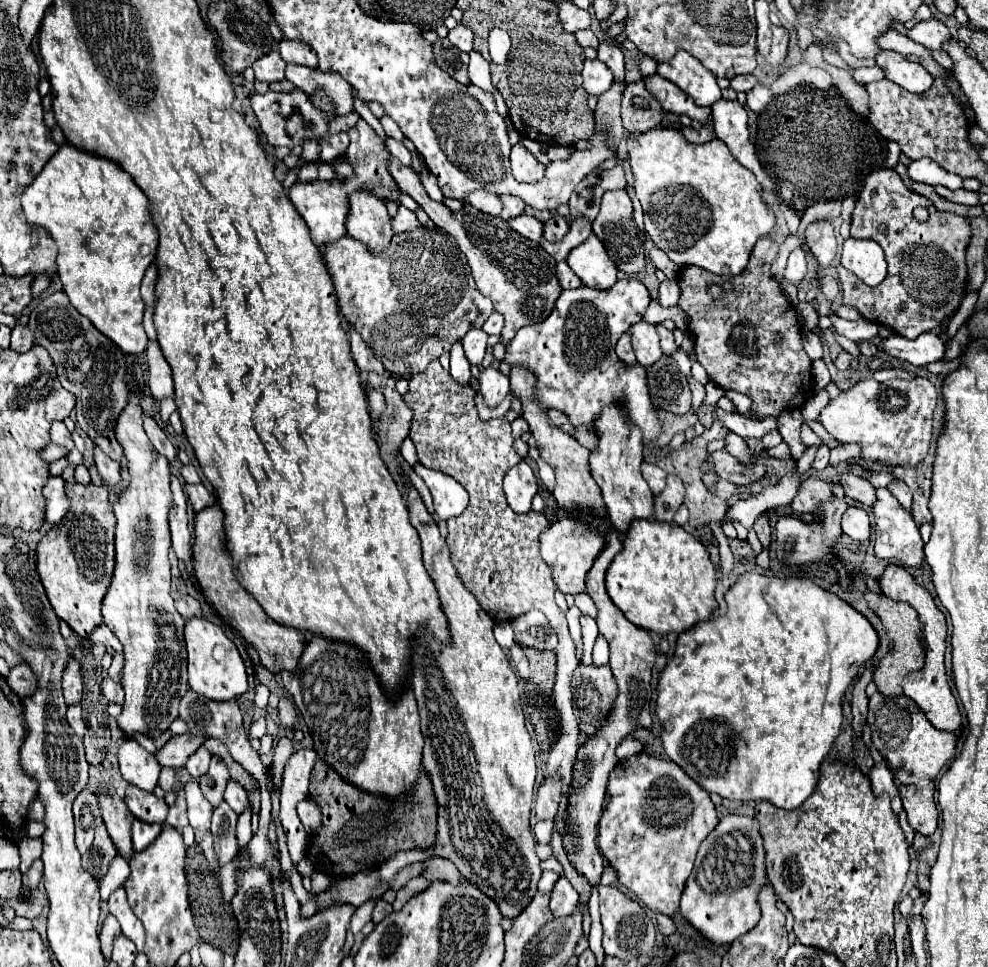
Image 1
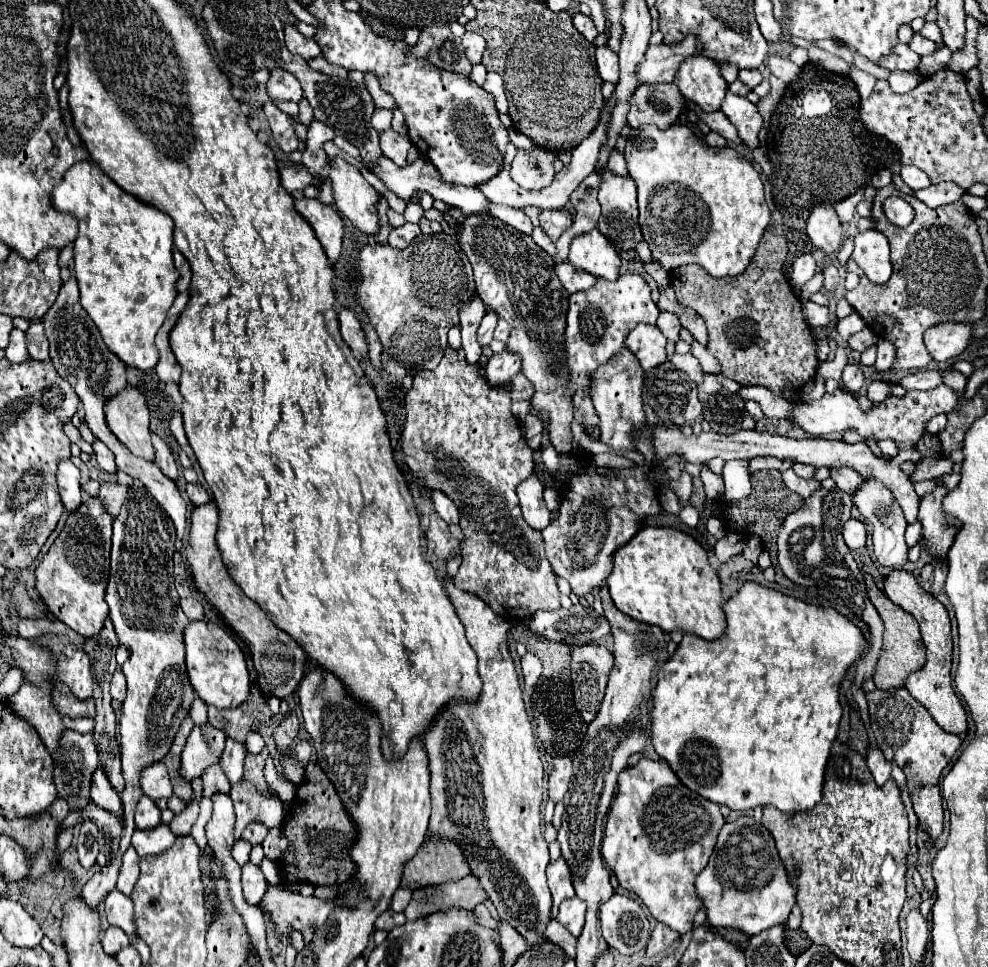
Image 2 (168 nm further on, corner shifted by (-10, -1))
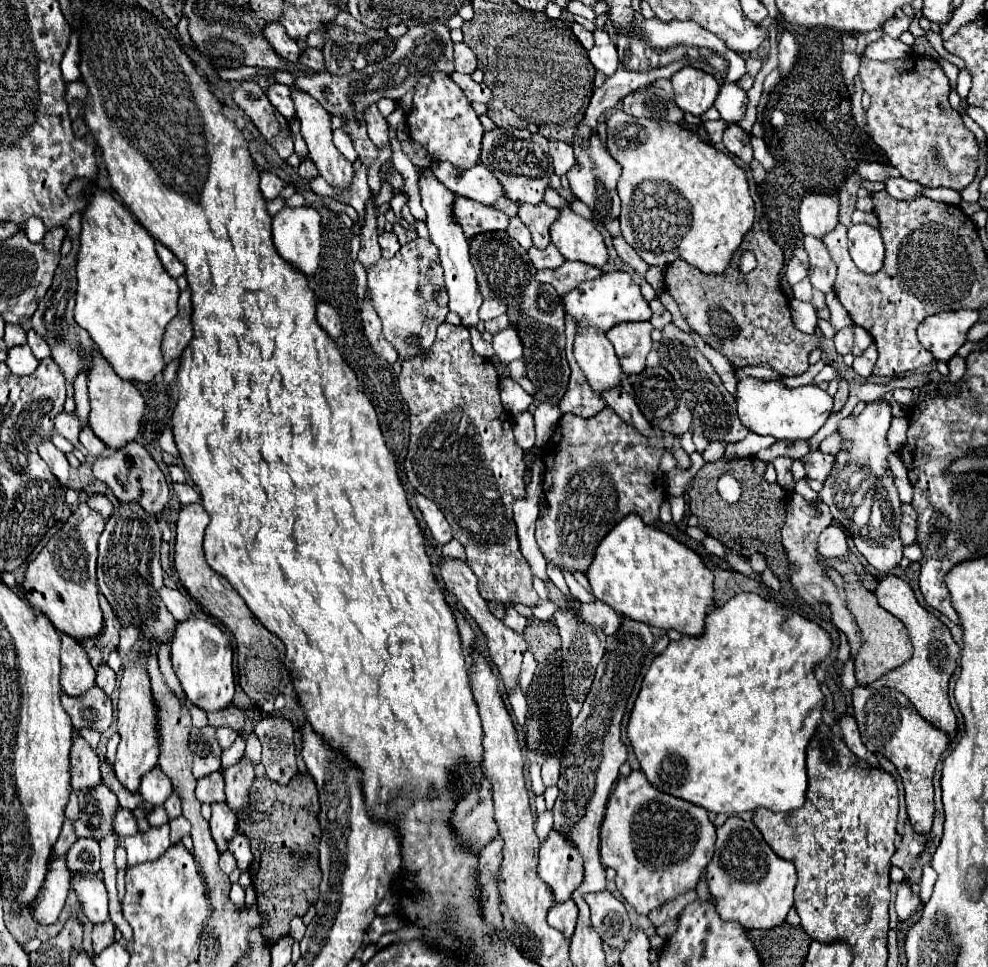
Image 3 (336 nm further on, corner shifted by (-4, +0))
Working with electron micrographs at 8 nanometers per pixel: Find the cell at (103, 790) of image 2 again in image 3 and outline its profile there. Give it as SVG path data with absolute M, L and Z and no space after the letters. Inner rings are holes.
M75 737L71 747L71 787L77 791L85 791L95 789L101 783L103 779L95 749L91 749L91 745L81 737Z

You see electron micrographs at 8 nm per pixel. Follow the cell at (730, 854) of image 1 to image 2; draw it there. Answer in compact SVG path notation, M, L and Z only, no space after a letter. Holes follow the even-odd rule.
M739 816L721 828L715 852L697 876L697 894L707 908L707 920L715 928L737 928L749 936L785 924L795 906L795 892L773 836L751 816Z

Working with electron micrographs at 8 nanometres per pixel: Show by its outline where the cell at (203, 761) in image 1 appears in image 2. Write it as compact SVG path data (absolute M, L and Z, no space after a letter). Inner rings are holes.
M219 764L207 768L205 774L201 776L201 780L203 780L203 794L205 794L205 798L211 798L217 792L229 794L229 790L231 790L231 784L229 784L229 780L227 780L227 776L221 770Z

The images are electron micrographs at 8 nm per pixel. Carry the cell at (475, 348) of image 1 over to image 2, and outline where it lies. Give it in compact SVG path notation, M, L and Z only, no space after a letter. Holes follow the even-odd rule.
M487 310L485 318L483 318L481 326L479 326L479 332L477 332L481 346L489 346L489 342L493 340L493 330L497 326L497 320L499 320L499 316L493 310Z

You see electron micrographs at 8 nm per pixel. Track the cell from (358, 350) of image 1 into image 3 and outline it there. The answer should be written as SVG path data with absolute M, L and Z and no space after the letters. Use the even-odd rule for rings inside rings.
M319 303L317 305L317 321L333 339L337 339L341 335L341 331L343 331L341 317L329 303Z

